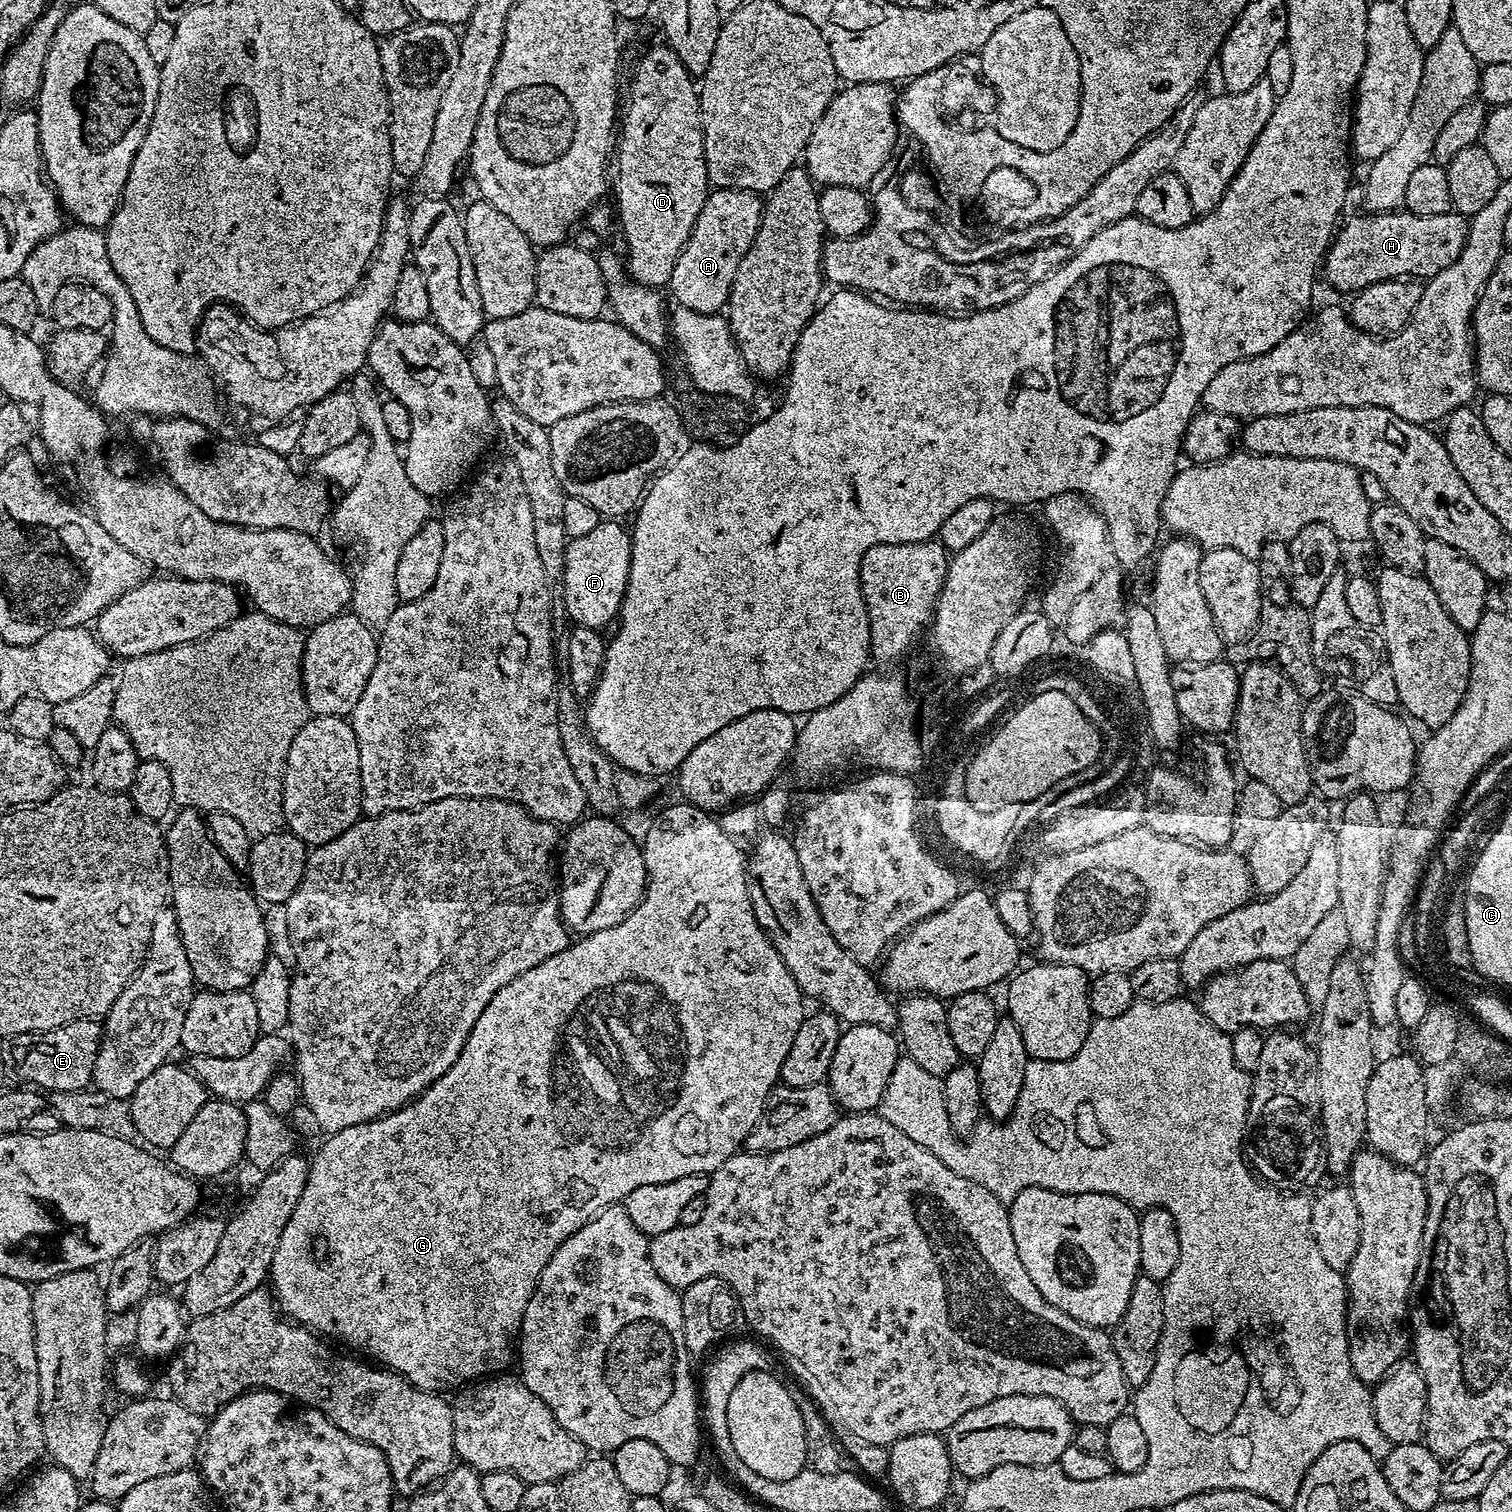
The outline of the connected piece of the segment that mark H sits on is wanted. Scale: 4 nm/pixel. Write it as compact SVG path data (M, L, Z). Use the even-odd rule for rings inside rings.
M1407 210L1352 216L1337 227L1322 261L1322 276L1332 288L1355 294L1374 282L1427 278L1446 270L1466 242L1469 217L1459 212L1414 214Z

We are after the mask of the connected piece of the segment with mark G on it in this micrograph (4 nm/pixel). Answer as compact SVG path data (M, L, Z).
M679 803L662 809L653 818L644 840L642 836L648 886L644 889L644 899L640 901L640 905L621 924L610 926L610 930L587 933L583 938L577 939L580 940L577 944L576 941L569 943L568 948L554 954L554 958L546 958L546 962L538 962L538 966L526 970L526 974L502 986L502 990L498 990L498 994L494 994L494 998L486 1002L486 1010L482 1010L478 1022L474 1022L474 1030L470 1030L470 1038L466 1038L466 1046L458 1062L454 1062L454 1066L450 1066L450 1070L446 1070L442 1078L435 1080L421 1096L416 1097L412 1103L405 1104L403 1108L388 1112L377 1120L362 1122L358 1126L346 1126L346 1130L331 1133L325 1139L328 1141L321 1146L320 1153L316 1157L314 1155L311 1157L306 1190L302 1190L302 1198L298 1198L298 1206L294 1206L294 1214L290 1214L286 1222L286 1230L282 1230L282 1242L278 1242L278 1250L274 1250L274 1262L270 1273L271 1291L285 1317L291 1318L295 1323L303 1324L306 1328L311 1328L321 1337L337 1336L342 1343L349 1344L352 1348L372 1352L373 1361L392 1369L393 1372L399 1372L401 1376L405 1376L412 1384L426 1392L439 1393L444 1390L440 1388L456 1390L469 1382L503 1373L507 1369L504 1367L514 1360L514 1345L520 1334L526 1302L530 1302L540 1281L542 1270L546 1270L546 1262L550 1262L554 1250L558 1250L558 1246L562 1246L562 1242L566 1242L570 1234L586 1226L586 1222L599 1214L602 1209L623 1202L630 1194L630 1190L638 1190L638 1186L654 1186L654 1182L674 1182L674 1178L686 1178L690 1174L699 1176L711 1174L718 1166L722 1166L724 1160L730 1159L743 1149L744 1139L748 1137L750 1130L754 1130L760 1117L765 1115L768 1096L773 1088L777 1087L782 1062L786 1062L786 1054L790 1054L790 1042L794 1042L794 1034L798 1034L798 1026L802 1026L806 1015L804 1009L806 997L801 992L798 982L794 982L790 970L786 970L786 962L782 962L778 950L768 941L768 935L760 929L759 922L754 918L748 889L748 862L745 849L743 852L736 845L739 843L724 831L719 819L713 818L709 813L703 812L701 808L695 808L690 803Z

